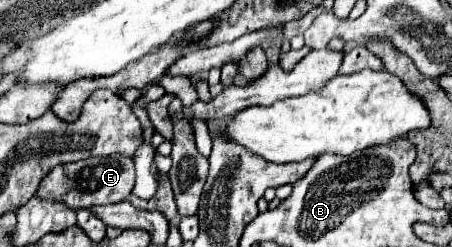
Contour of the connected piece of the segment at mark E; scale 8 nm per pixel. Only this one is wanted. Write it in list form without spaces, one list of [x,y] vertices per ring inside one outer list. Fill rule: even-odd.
[[[114,153],[110,157],[90,157],[70,165],[58,165],[58,169],[52,169],[42,179],[42,185],[36,195],[40,199],[64,203],[70,209],[84,209],[90,205],[108,205],[108,203],[120,203],[128,199],[134,187],[134,179],[136,179],[134,159]]]

